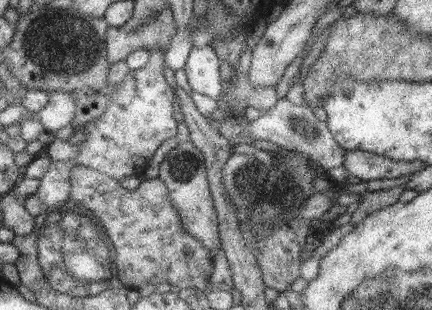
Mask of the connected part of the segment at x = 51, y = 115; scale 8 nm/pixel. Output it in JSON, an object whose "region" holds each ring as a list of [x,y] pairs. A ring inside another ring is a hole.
{"region":[[[56,90],[49,94],[49,102],[37,112],[38,120],[49,133],[66,127],[78,115],[73,92]]]}

